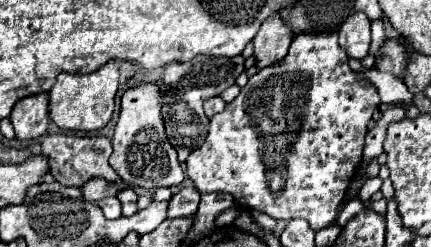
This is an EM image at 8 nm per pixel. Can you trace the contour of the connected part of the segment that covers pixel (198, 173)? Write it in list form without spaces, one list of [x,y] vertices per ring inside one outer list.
[[[304,34],[304,36],[296,36],[292,40],[288,56],[280,64],[274,64],[272,68],[264,68],[264,70],[256,72],[254,76],[250,76],[248,84],[242,88],[242,92],[230,104],[226,104],[224,112],[212,116],[210,130],[208,130],[208,136],[206,136],[204,144],[200,148],[196,148],[186,160],[188,176],[194,182],[194,186],[198,188],[198,192],[228,192],[228,194],[234,196],[234,200],[238,204],[248,206],[248,208],[258,210],[258,212],[264,212],[264,214],[268,214],[268,216],[272,216],[276,220],[304,218],[304,220],[310,222],[312,230],[322,230],[322,228],[334,224],[338,206],[340,206],[350,182],[356,176],[356,168],[362,164],[364,136],[366,136],[366,130],[368,130],[366,126],[368,126],[374,110],[378,108],[378,104],[380,104],[380,96],[378,96],[376,86],[370,80],[366,80],[366,82],[360,80],[356,76],[356,72],[348,66],[348,56],[338,44],[338,34],[324,34],[324,36],[308,36],[308,34]]]

